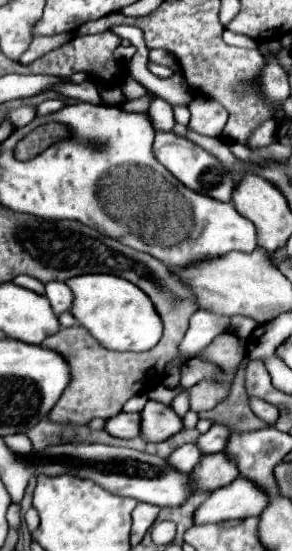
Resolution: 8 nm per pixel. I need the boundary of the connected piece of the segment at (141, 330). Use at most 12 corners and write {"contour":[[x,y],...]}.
{"contour":[[114,274],[66,280],[72,316],[110,350],[162,336],[150,298]]}

